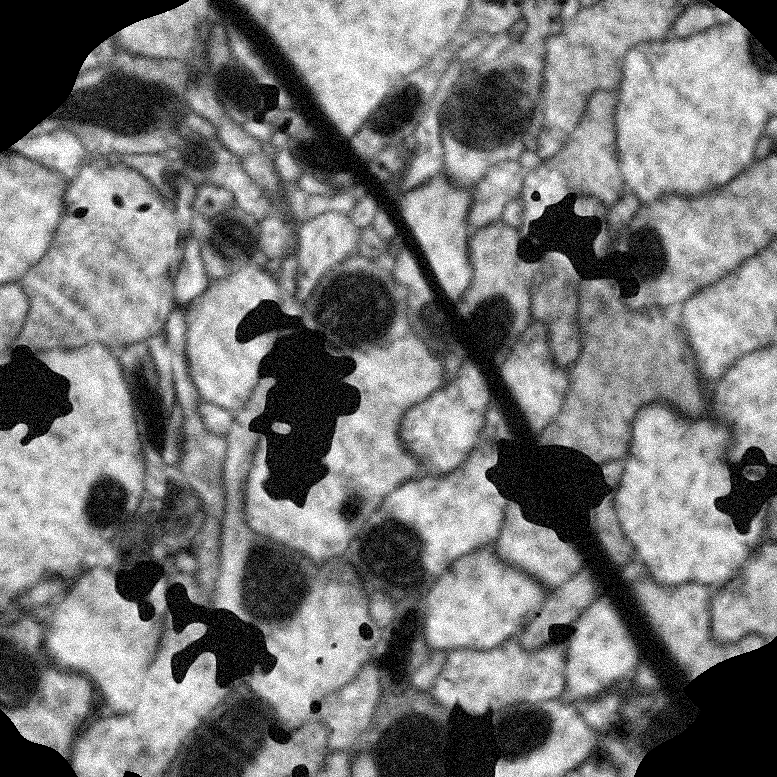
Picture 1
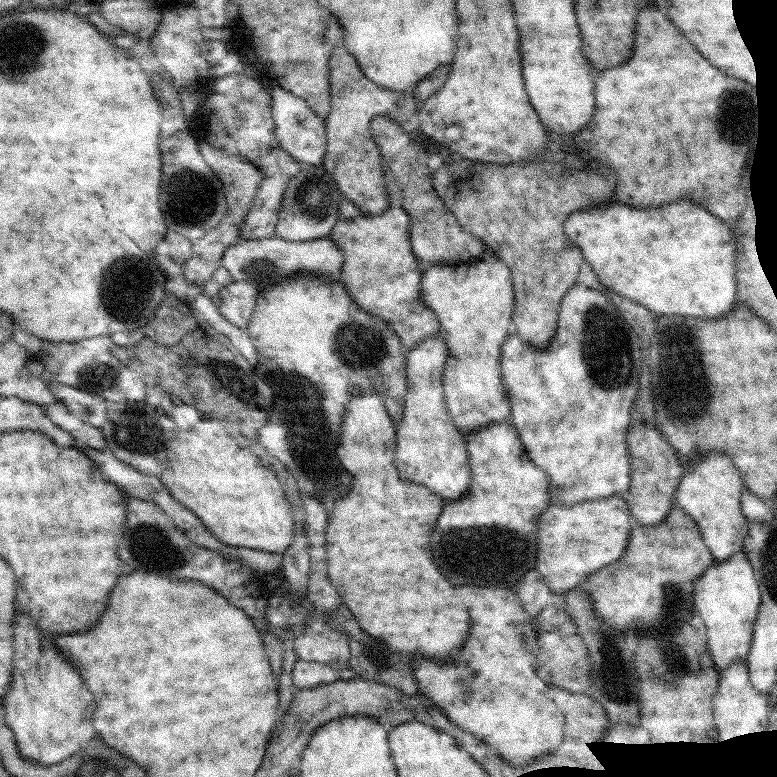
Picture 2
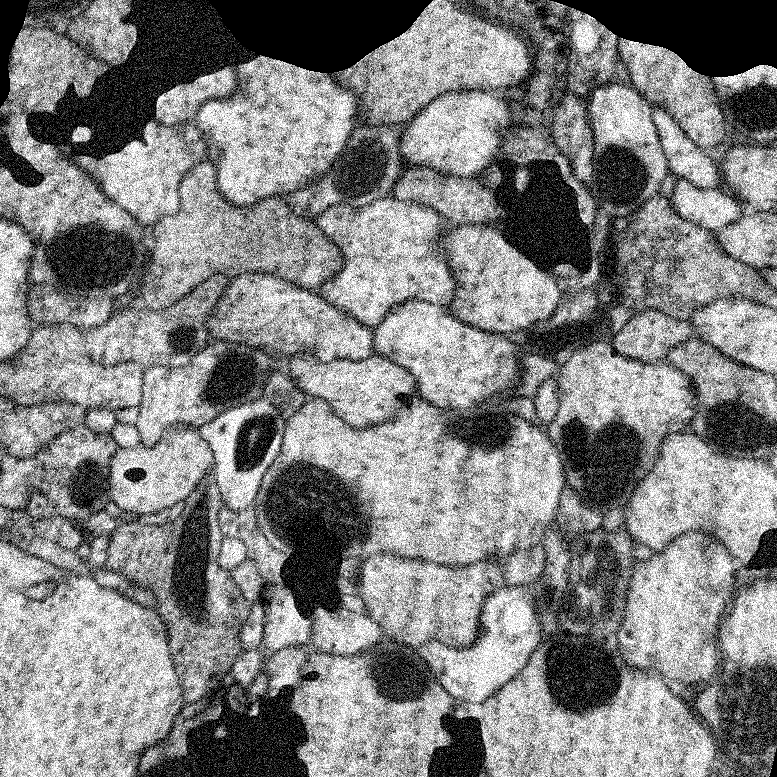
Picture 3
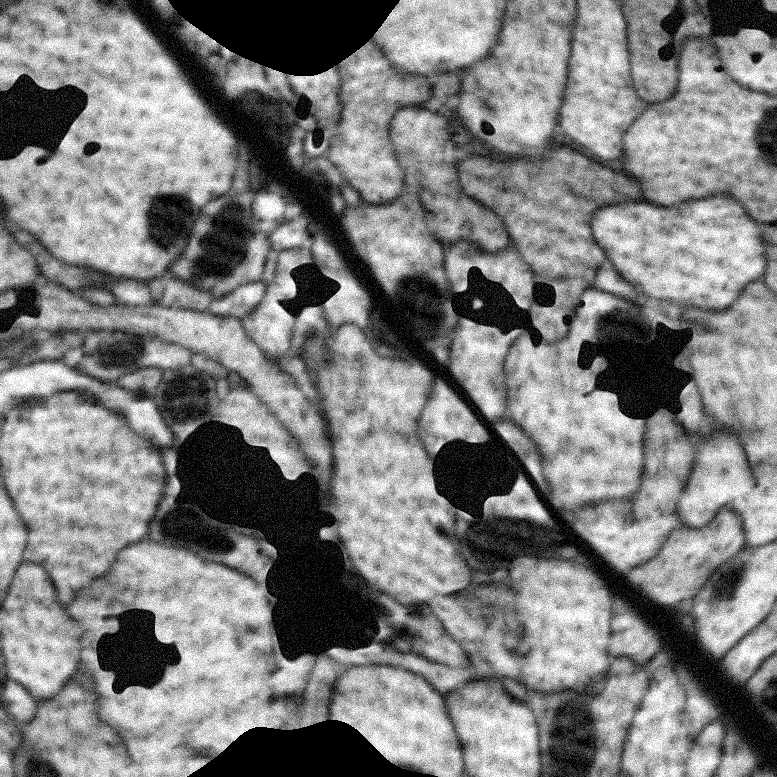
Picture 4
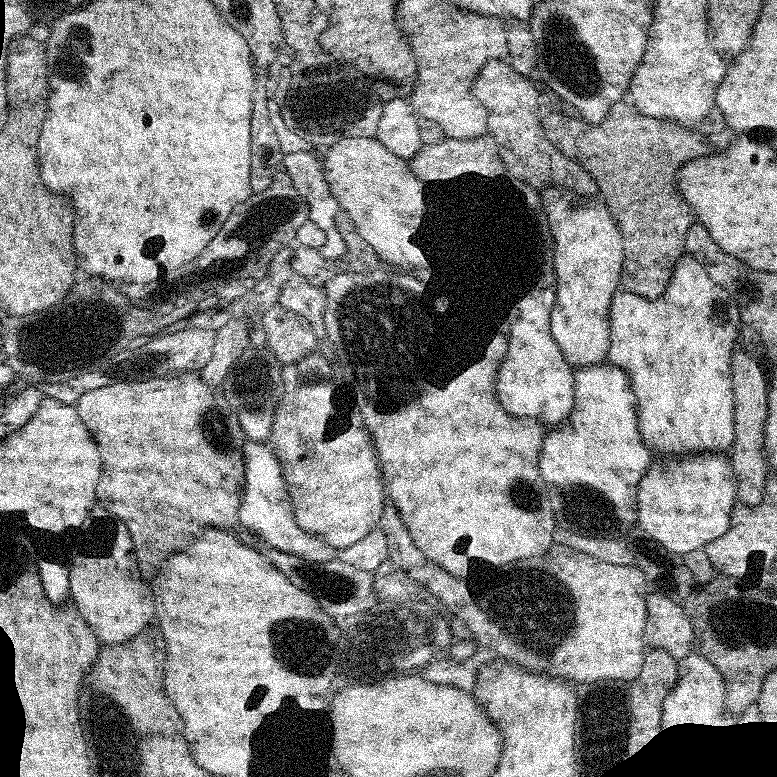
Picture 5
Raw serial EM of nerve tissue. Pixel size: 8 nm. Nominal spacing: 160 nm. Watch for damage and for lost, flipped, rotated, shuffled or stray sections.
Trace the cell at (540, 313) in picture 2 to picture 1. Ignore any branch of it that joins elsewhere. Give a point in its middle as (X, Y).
(646, 359)

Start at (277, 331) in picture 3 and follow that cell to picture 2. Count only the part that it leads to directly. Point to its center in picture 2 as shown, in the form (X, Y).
(476, 302)

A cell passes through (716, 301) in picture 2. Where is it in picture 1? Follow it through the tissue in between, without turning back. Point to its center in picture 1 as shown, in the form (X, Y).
(691, 517)

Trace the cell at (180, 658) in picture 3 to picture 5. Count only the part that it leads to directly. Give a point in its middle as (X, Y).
(261, 226)

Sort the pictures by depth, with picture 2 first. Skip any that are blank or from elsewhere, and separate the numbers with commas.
2, 4, 1, 5, 3

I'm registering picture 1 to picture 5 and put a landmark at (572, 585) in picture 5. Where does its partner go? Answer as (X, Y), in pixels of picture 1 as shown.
(324, 591)

